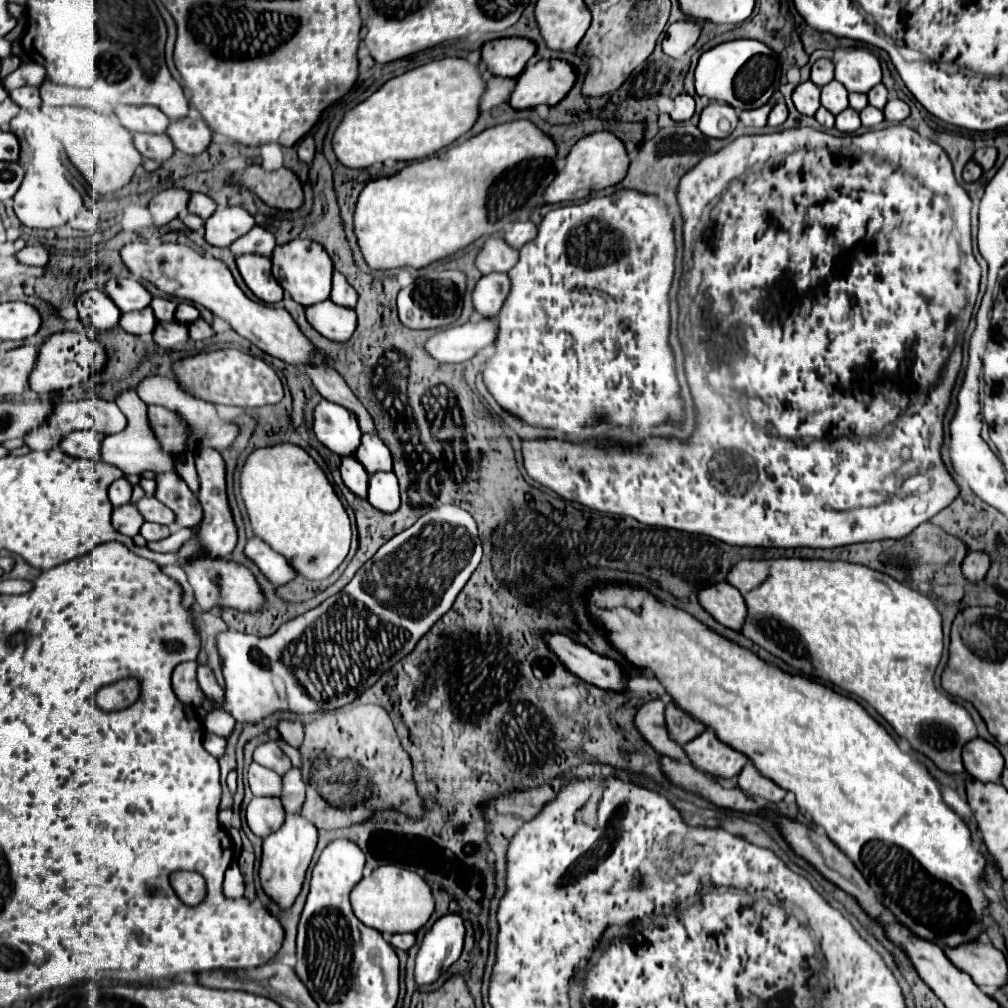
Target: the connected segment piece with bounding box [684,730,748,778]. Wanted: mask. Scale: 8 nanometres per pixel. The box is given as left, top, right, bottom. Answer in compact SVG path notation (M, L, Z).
M712 730L702 732L702 736L690 740L690 744L684 744L686 754L690 756L692 764L702 768L704 772L712 776L732 778L740 774L744 764L748 762L746 754L730 748Z

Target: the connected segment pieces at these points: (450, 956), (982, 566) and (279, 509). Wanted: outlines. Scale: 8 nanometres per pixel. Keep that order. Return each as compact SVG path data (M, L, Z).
M442 916L424 934L416 960L414 982L424 988L434 984L462 954L464 924L460 916Z
M968 554L962 562L962 574L970 582L980 582L986 576L988 568L988 558L984 554Z
M278 444L272 448L254 450L240 472L240 494L248 512L248 520L254 536L266 540L270 548L280 552L296 574L306 580L324 580L328 578L348 556L350 550L350 520L348 514L338 500L332 484L328 482L322 468L298 446L294 444Z

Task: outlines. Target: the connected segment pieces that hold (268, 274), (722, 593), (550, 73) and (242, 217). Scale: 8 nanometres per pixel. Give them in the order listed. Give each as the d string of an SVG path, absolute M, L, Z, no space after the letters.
M240 254L236 258L238 270L246 282L246 286L260 298L262 302L274 304L282 300L282 288L272 276L272 260L260 254Z
M728 582L724 584L714 584L710 588L704 588L700 592L700 604L716 622L730 630L742 630L746 622L746 604L740 592L730 586Z
M538 60L516 76L516 86L508 104L514 110L530 110L538 104L554 106L572 88L576 74L570 64L562 60Z
M242 206L218 208L206 220L206 242L218 248L226 248L240 236L248 234L256 226L254 216Z

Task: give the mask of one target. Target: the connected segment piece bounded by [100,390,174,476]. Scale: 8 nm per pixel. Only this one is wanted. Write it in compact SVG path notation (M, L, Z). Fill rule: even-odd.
M128 390L124 394L120 394L116 398L118 408L122 408L124 416L128 418L128 426L118 432L118 434L110 434L102 440L102 448L100 448L100 456L106 464L112 464L116 468L120 468L124 472L124 476L130 474L142 474L144 470L152 470L152 472L166 472L166 470L174 470L174 462L172 456L168 452L162 450L160 442L156 440L150 422L148 422L148 406L142 404L142 400L138 398L138 394L134 390Z

